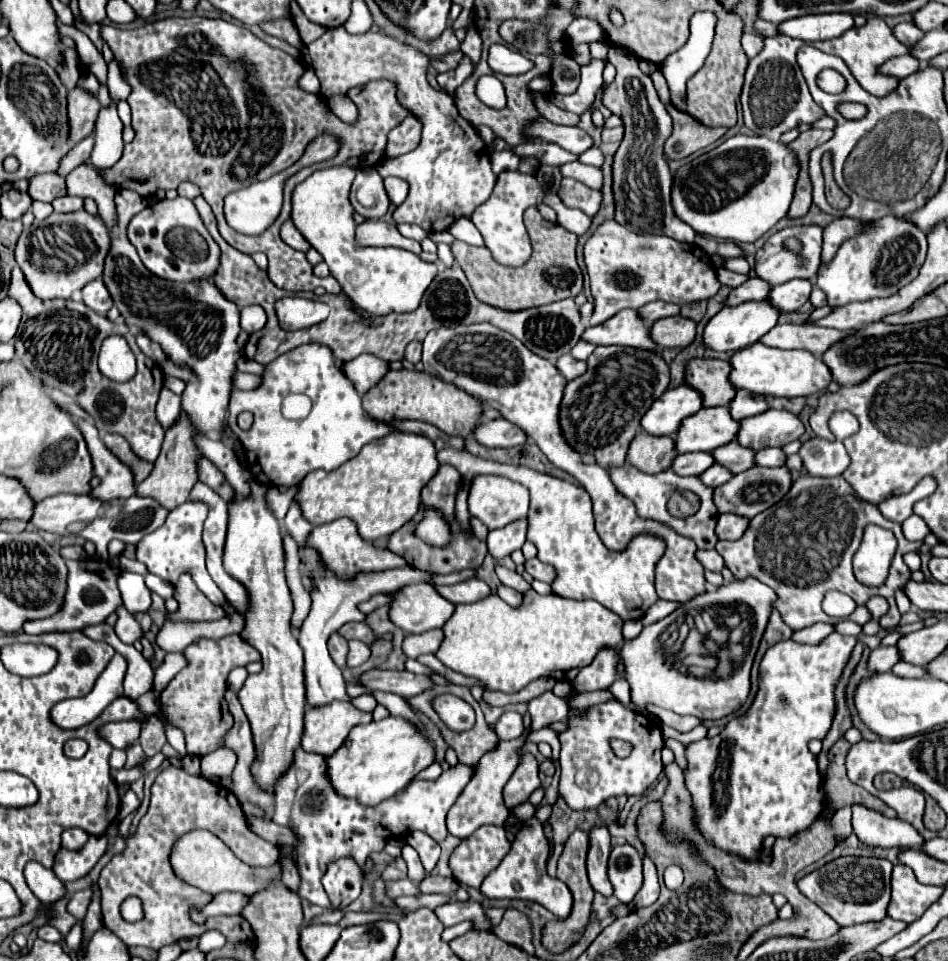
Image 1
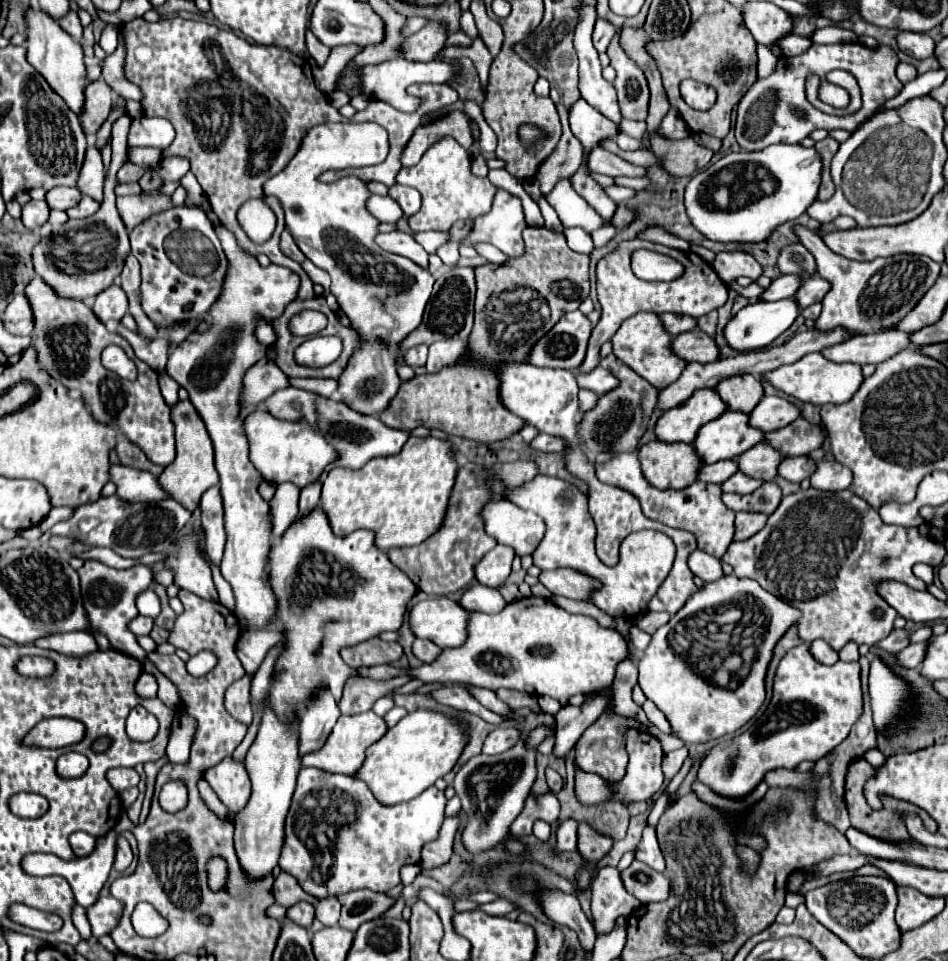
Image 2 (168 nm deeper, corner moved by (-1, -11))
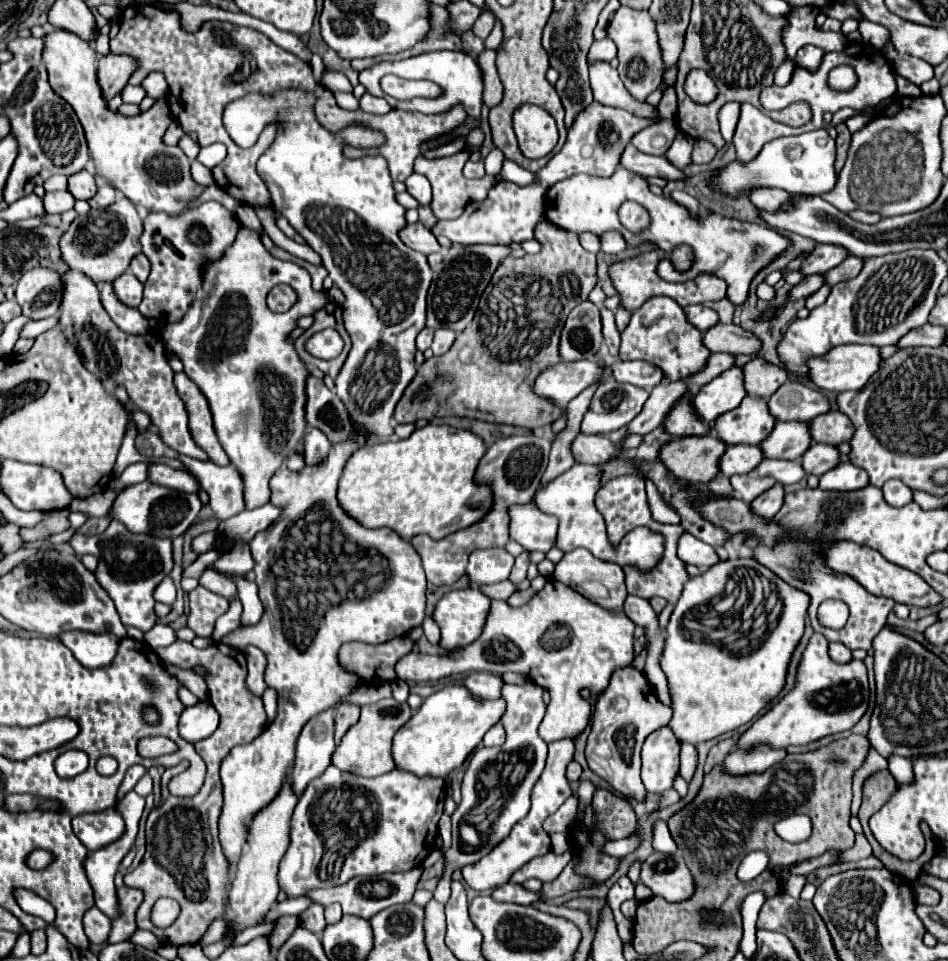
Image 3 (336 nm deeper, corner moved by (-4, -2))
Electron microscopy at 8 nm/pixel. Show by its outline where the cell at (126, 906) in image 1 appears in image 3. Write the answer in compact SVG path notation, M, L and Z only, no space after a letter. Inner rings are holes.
M158 898L154 908L152 908L150 920L156 928L168 928L178 918L178 912L180 912L180 906L174 900Z

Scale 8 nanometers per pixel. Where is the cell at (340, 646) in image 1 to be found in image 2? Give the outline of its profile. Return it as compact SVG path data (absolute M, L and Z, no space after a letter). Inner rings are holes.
M353 677L347 681L345 689L343 689L343 697L339 701L339 711L341 715L357 715L357 713L365 713L373 707L373 703L379 697L385 697L393 687L399 687L407 683L405 677L401 679L393 679L393 681L373 681L373 679L365 679L365 677Z

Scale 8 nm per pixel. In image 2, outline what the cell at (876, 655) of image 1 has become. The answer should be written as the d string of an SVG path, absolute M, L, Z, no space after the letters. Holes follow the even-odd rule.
M921 641L921 643L911 643L909 647L905 647L903 651L897 653L897 661L901 667L911 669L911 667L919 667L925 659L925 645L929 641Z

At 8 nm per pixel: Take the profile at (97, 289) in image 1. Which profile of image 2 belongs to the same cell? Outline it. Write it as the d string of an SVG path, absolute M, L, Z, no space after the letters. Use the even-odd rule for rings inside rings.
M111 285L109 289L105 289L105 291L101 291L97 295L95 305L93 305L93 313L103 323L109 321L109 319L121 321L123 315L127 313L127 307L129 307L129 301L127 301L125 291L119 285Z

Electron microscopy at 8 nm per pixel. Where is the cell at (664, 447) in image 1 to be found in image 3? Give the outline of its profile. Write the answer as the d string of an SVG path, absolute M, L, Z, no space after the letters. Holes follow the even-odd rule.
M714 434L672 438L660 448L658 460L678 478L692 484L706 484L718 474L718 458L726 446Z

